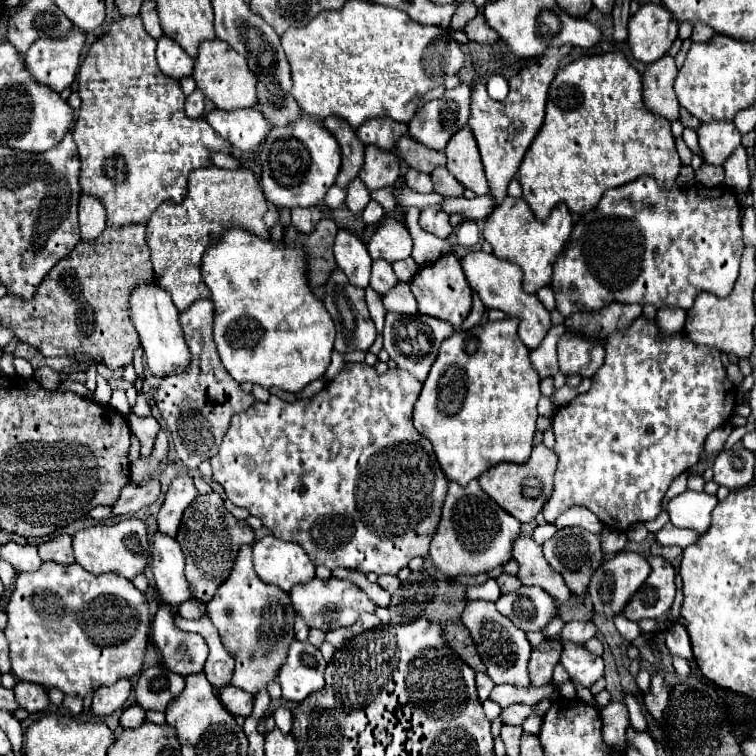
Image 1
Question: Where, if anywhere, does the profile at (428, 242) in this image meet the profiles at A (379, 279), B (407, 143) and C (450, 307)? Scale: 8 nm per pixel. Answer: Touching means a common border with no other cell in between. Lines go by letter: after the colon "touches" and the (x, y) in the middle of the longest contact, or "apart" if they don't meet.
A: apart
B: apart
C: touches (436, 259)

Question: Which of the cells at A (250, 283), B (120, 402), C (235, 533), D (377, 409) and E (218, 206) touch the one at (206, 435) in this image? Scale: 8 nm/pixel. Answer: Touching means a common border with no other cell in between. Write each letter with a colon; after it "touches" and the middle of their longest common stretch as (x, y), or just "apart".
A: touches (216, 345)
B: apart
C: apart
D: touches (228, 427)
E: touches (194, 301)

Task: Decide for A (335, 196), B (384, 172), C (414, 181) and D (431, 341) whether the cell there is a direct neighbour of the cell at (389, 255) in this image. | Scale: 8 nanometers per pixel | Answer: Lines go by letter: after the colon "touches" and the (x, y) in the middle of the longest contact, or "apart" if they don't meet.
A: apart
B: apart
C: apart
D: apart

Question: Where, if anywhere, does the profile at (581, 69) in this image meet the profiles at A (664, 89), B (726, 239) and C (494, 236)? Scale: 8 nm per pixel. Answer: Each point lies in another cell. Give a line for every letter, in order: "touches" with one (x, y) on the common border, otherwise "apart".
A: touches (646, 107)
B: touches (628, 182)
C: touches (550, 209)

